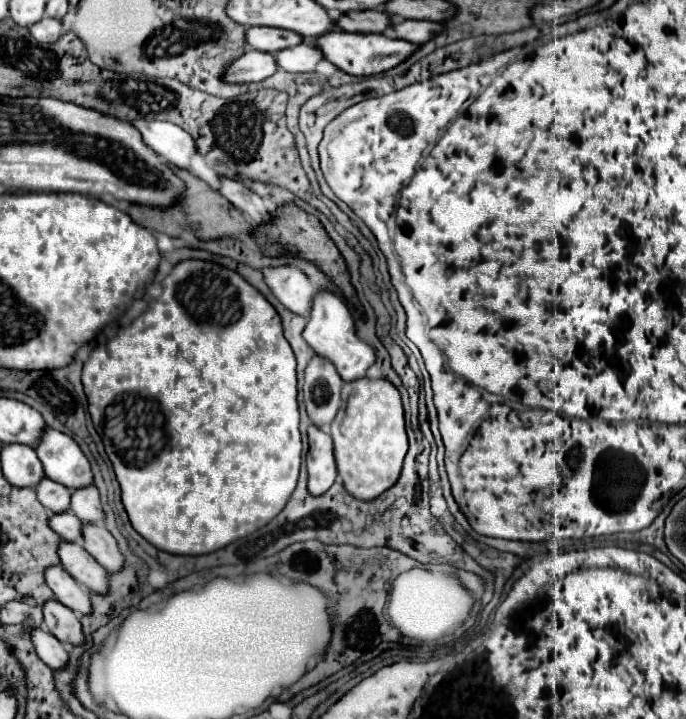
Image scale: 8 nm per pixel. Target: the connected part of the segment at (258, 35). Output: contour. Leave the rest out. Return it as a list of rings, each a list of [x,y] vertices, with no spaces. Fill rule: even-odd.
[[[249,27],[247,29],[247,43],[257,51],[277,53],[287,47],[295,47],[303,43],[303,37],[299,33],[291,33],[287,29],[275,29],[275,27]]]

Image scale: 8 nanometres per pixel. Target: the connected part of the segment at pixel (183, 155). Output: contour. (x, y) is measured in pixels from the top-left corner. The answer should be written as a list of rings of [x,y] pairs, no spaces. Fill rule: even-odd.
[[[133,121],[135,129],[141,133],[141,139],[147,147],[151,147],[159,157],[175,167],[189,167],[189,157],[197,151],[191,135],[167,121]]]

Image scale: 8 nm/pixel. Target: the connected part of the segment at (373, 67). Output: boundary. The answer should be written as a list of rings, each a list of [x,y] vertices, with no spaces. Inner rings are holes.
[[[333,31],[333,33],[325,33],[321,39],[315,39],[315,43],[321,45],[327,61],[331,61],[341,71],[355,75],[355,77],[369,77],[369,75],[389,71],[389,69],[397,67],[399,63],[403,63],[405,59],[409,59],[419,49],[417,43],[395,39],[395,37],[389,37],[385,33],[383,35],[373,35],[373,33],[365,35],[365,33]]]

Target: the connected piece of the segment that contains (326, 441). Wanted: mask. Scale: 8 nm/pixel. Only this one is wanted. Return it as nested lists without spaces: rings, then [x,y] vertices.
[[[309,425],[309,451],[305,461],[309,471],[309,491],[313,495],[325,493],[337,477],[337,465],[333,457],[333,441],[317,425]]]

